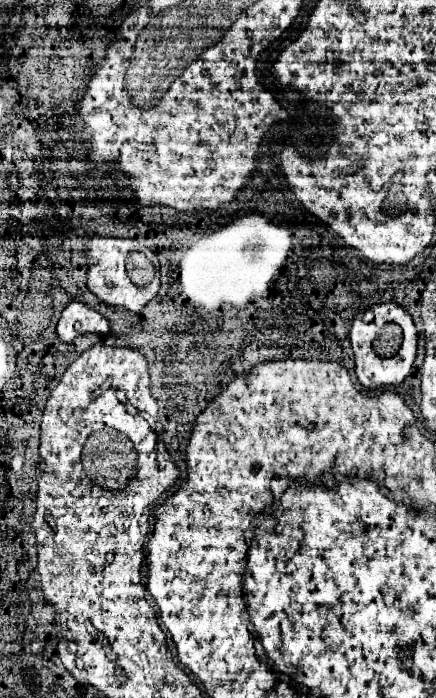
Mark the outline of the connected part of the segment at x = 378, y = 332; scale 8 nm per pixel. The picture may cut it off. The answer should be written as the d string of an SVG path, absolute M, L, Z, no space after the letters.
M396 302L376 304L370 310L374 318L370 322L364 322L362 316L356 316L352 322L352 330L350 330L352 350L356 356L356 376L360 384L366 388L402 384L404 378L410 374L414 358L416 358L418 330L410 314Z

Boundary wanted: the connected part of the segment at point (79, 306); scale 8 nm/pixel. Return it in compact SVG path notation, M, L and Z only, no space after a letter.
M72 302L60 316L58 322L58 336L62 342L72 342L80 334L96 332L96 334L106 334L110 330L110 322L106 316L100 312L88 308L82 302Z

